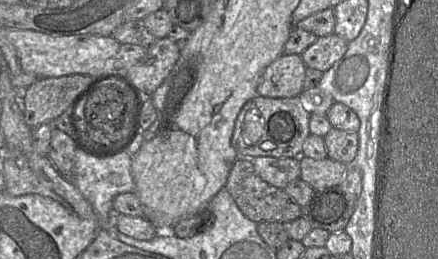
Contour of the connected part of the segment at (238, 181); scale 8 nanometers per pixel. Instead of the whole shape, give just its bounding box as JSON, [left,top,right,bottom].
[225,158,301,222]

